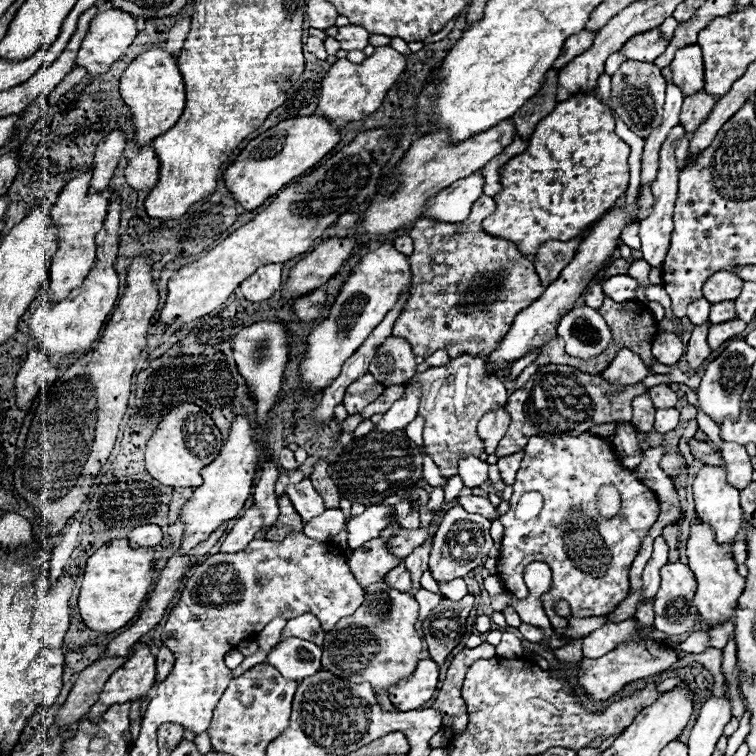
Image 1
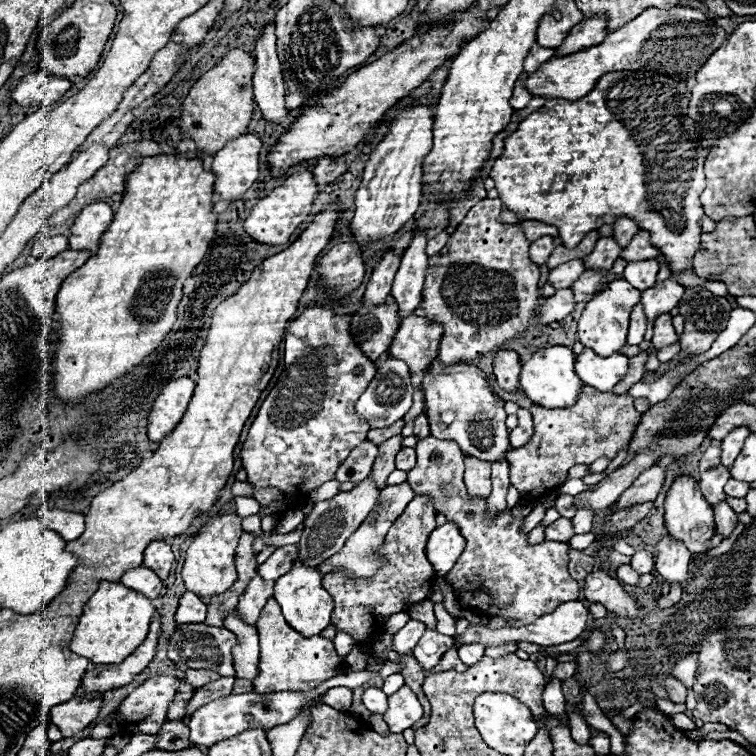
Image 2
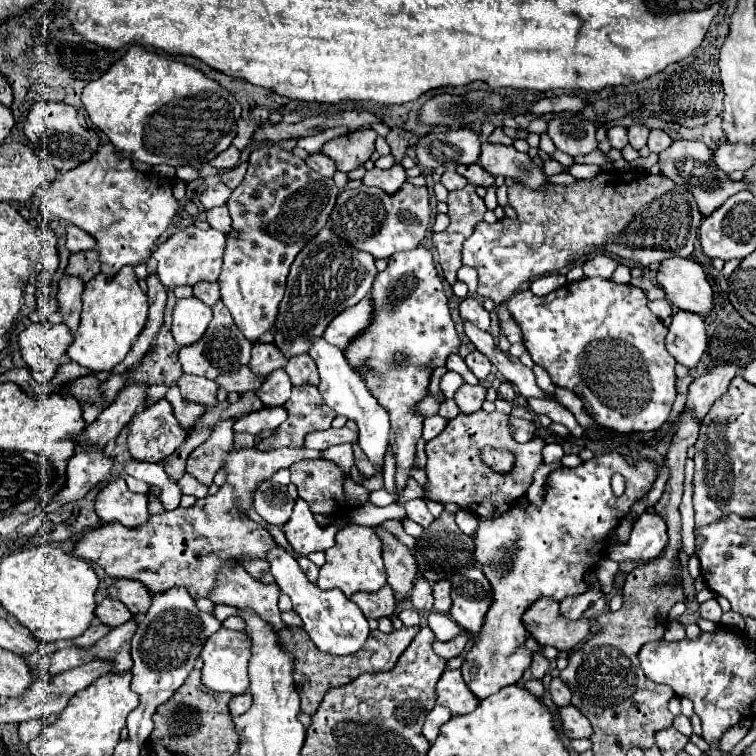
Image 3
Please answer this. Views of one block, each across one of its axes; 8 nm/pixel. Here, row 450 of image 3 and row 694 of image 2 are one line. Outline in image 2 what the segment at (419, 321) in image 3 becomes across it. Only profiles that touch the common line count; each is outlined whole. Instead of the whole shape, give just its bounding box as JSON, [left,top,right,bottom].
[384,686,422,734]

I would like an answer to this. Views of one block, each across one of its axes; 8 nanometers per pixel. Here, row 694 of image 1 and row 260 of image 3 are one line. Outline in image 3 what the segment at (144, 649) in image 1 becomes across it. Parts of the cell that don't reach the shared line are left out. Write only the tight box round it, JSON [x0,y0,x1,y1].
[42,142,178,280]

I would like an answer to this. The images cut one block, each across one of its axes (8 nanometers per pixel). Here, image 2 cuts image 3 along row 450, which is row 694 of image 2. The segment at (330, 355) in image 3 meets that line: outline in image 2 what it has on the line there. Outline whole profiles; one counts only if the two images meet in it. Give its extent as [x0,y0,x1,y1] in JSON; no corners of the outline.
[362,688,388,714]

